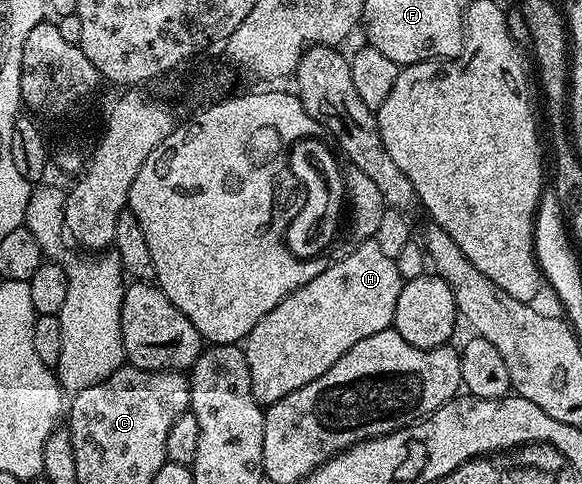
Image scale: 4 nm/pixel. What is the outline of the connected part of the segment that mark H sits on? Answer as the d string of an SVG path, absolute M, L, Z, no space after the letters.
M375 238L355 245L357 247L349 255L342 256L337 263L329 262L324 271L314 277L314 281L306 281L306 285L274 305L274 309L270 309L270 313L266 313L266 317L262 317L262 321L250 329L248 338L243 340L246 365L250 365L252 395L261 405L282 401L282 397L294 393L294 389L310 385L310 381L322 377L322 373L326 373L326 369L330 369L330 365L334 365L342 353L354 349L358 341L374 337L374 333L382 333L392 327L394 309L398 305L398 293L402 286L396 261L378 249Z

